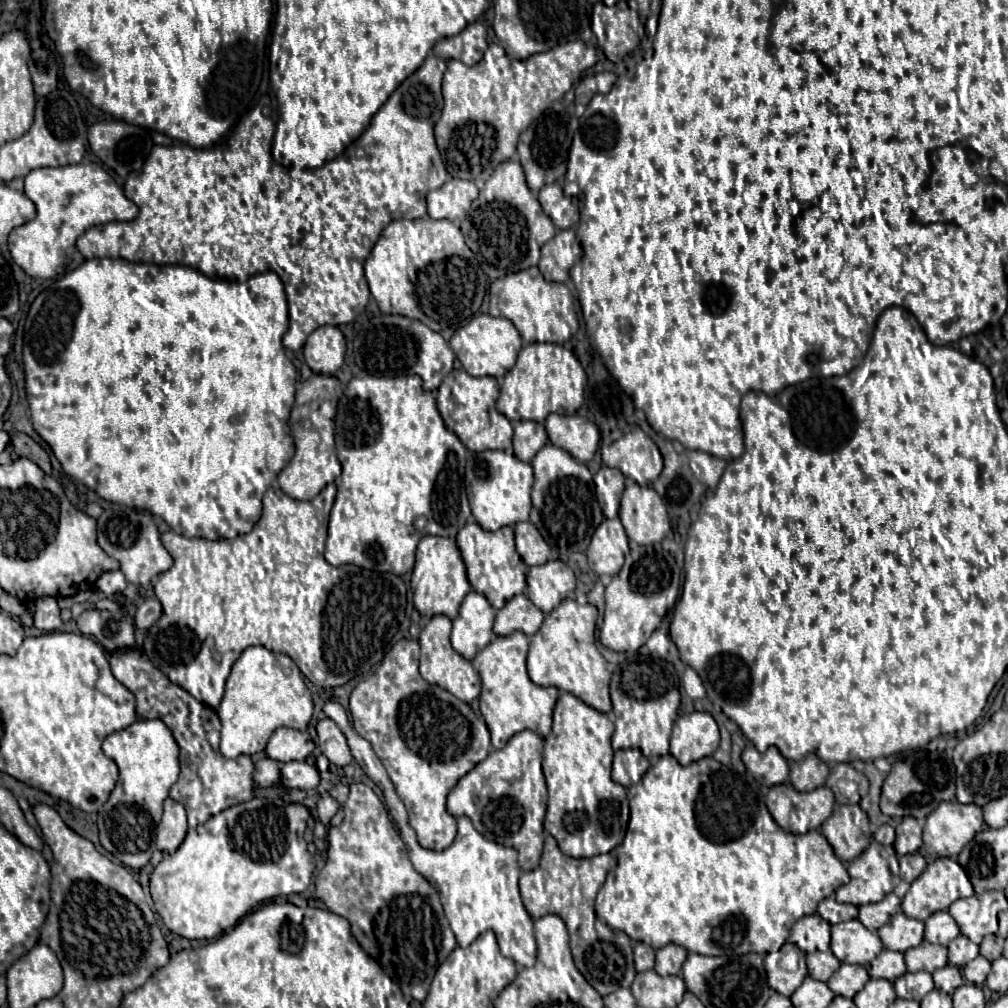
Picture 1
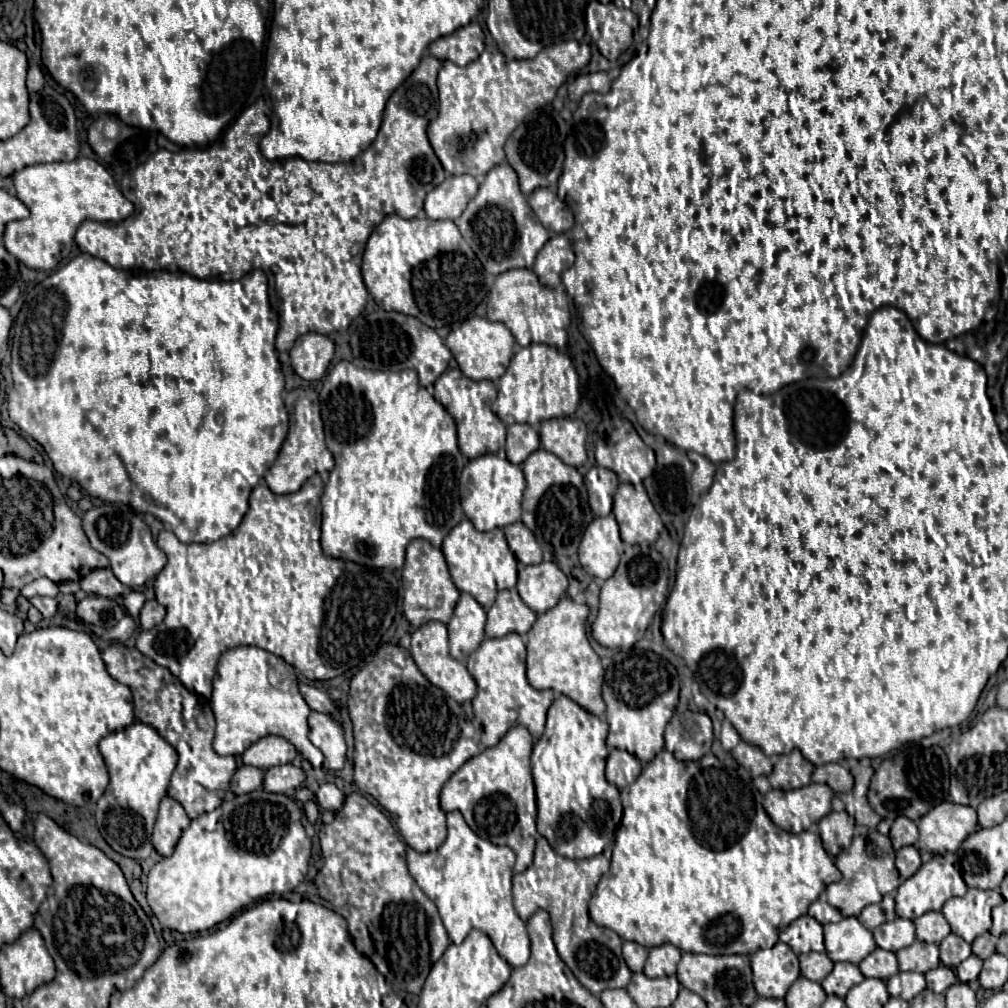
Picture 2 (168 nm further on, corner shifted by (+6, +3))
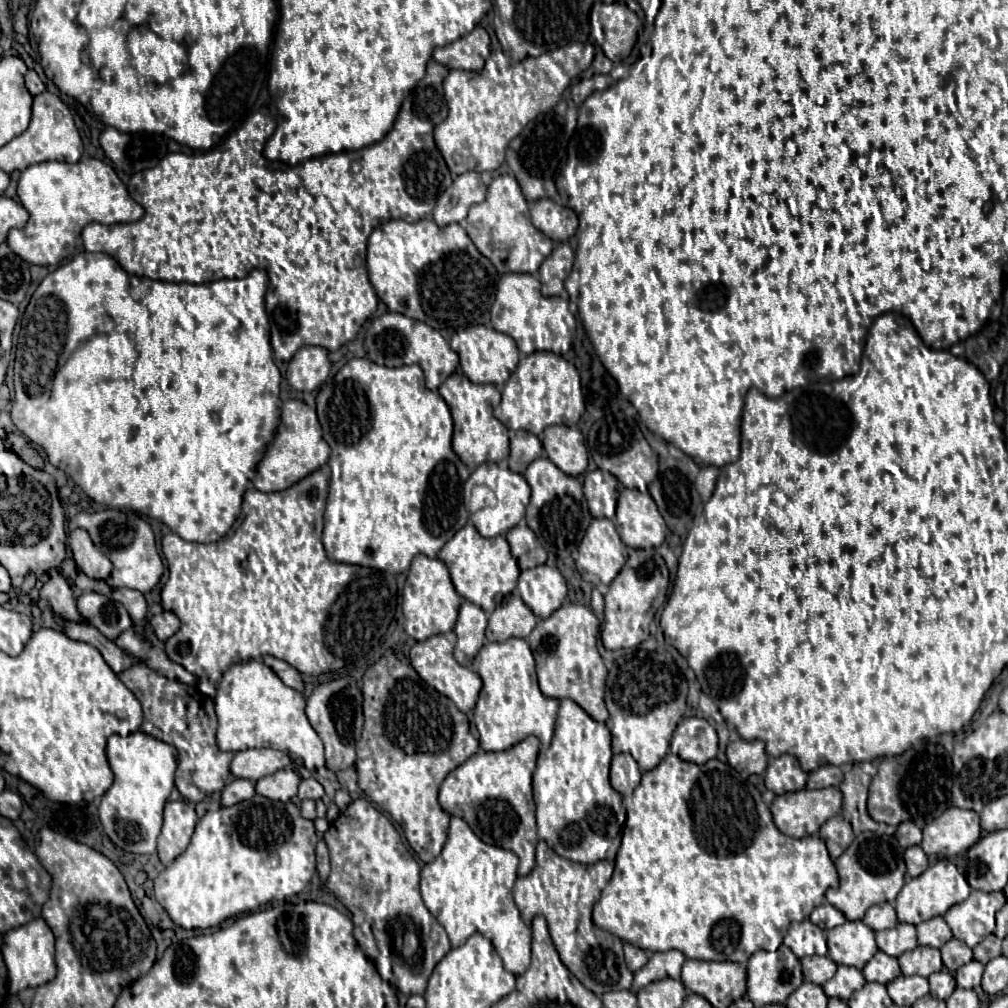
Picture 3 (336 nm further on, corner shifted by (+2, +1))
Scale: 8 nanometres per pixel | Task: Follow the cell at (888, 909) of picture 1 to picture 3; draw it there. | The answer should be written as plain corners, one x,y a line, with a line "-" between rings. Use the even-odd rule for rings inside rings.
880,903
880,905
874,905
866,911
864,919
862,919
870,929
874,931
882,931
882,929
890,929
898,923
896,919
896,911
890,903

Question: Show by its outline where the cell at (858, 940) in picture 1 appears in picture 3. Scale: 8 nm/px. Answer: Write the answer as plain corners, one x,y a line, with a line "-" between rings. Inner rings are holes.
846,921
834,929
826,931
828,935
828,955
838,965
850,965
862,969
878,951
874,941
874,931
862,921

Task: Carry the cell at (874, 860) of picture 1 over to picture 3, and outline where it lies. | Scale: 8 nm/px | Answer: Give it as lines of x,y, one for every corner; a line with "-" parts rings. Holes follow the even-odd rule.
864,831
856,835
852,845
836,859
836,869
840,875
840,887
826,891
826,901
838,907
838,911
842,911
850,921
862,919
872,905
884,901
894,903
896,895
906,883
906,871
902,859
894,851
892,837
876,835
872,831

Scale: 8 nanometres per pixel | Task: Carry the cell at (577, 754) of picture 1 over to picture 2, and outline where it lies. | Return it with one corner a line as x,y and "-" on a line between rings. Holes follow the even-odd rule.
558,695
548,709
548,723
542,739
532,751
532,777
538,805
538,833
544,835
550,847
568,859
586,859
604,851
614,841
616,827
622,819
622,803
618,787
604,777
606,765
606,735
604,719
588,713
572,699

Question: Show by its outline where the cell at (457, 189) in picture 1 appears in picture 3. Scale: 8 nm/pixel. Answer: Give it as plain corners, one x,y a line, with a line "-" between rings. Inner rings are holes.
468,171
458,175
454,183
440,195
434,207
434,221
444,227
448,223
460,223
466,219
466,213
472,205
482,203
486,197
486,185
480,179
480,173

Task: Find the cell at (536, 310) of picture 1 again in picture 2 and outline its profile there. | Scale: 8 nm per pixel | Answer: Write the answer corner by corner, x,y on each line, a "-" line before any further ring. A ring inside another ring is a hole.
510,269
496,277
496,283
492,285
492,289
488,293
486,317
490,321
504,323
512,331
512,335
520,347
532,345
532,343
546,343
559,350
566,347
566,329
571,321
568,295
562,289
552,289
552,287
540,285
538,277
530,269
-
548,329
552,329
552,335
548,335

